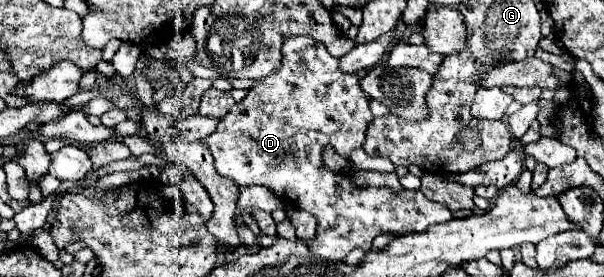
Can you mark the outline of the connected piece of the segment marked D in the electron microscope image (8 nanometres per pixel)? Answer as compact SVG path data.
M285 37L281 45L281 65L275 69L275 73L259 79L247 91L245 99L235 103L219 121L217 129L205 137L205 143L211 149L215 169L221 177L235 181L239 187L263 185L279 199L315 215L317 235L309 243L311 253L321 259L343 261L351 249L359 247L365 251L371 247L379 233L421 233L429 225L445 223L453 217L445 205L429 201L421 191L417 191L417 197L397 197L389 193L389 189L357 187L347 171L331 171L323 165L323 151L327 147L341 157L349 157L353 149L363 147L365 131L373 121L369 103L371 97L361 89L359 77L341 73L341 69L337 69L337 59L327 53L325 45L313 41L311 37Z

